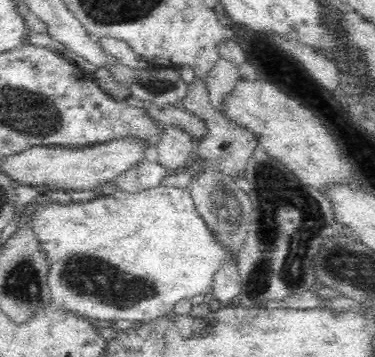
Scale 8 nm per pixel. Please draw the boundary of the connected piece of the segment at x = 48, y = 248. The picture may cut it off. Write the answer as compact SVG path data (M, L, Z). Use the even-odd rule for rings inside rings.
M160 184L152 189L139 191L138 193L130 193L128 191L117 190L111 195L96 195L96 197L87 202L71 202L70 205L58 205L58 202L48 205L48 207L40 207L38 211L32 211L28 215L28 225L34 230L36 239L40 245L40 251L45 253L45 259L48 261L48 285L54 305L62 306L71 313L76 313L80 318L96 322L100 319L118 320L126 319L126 321L154 320L158 316L165 315L166 312L172 311L176 307L178 301L182 299L192 299L196 295L205 295L210 298L212 287L214 287L214 273L228 263L230 254L226 252L224 246L216 242L216 237L211 229L206 226L204 218L195 208L190 188L172 187Z

